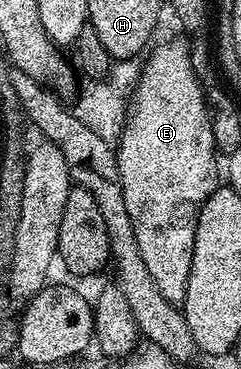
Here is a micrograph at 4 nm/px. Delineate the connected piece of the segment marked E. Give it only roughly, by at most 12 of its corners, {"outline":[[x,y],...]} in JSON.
{"outline":[[185,39],[141,65],[116,141],[124,205],[168,303],[219,187]]}

